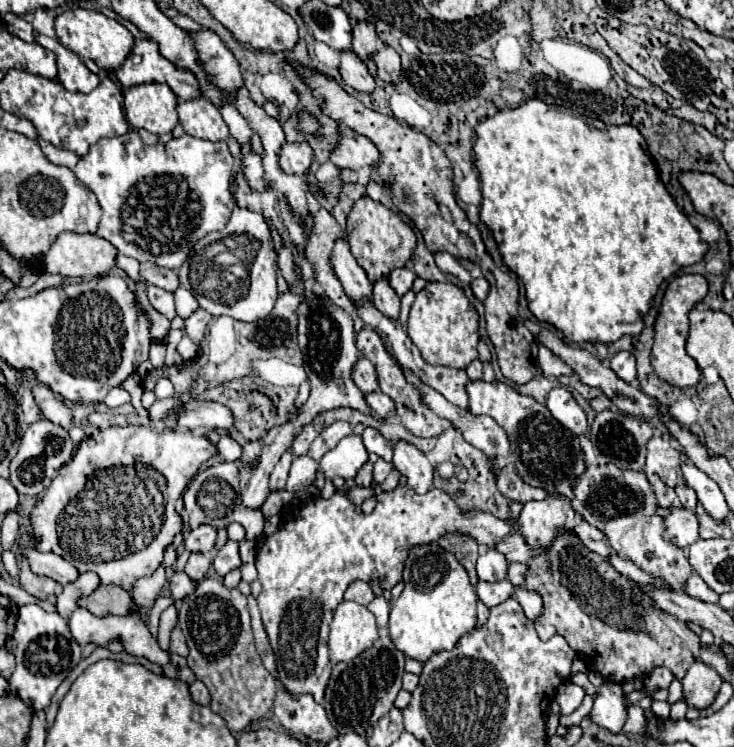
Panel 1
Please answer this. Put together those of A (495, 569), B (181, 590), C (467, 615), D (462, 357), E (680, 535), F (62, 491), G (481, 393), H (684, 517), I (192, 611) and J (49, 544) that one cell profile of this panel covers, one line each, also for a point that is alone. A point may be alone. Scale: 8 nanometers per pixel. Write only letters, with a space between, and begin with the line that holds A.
A
B
C
D
E H
F J
G
I

